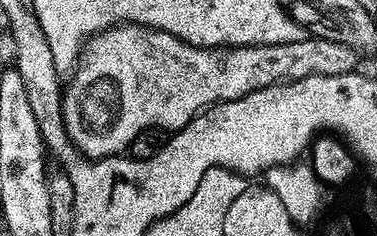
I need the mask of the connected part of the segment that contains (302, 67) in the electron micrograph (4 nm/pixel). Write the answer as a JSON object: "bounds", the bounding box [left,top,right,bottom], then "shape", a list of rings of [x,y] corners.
{"bounds":[59,22,359,161],"shape":[[[122,22],[89,37],[76,65],[78,68],[64,85],[59,107],[68,143],[73,143],[80,155],[92,161],[103,160],[106,156],[124,153],[129,143],[148,128],[182,128],[199,113],[220,104],[222,100],[238,100],[255,90],[285,81],[347,74],[356,69],[358,59],[359,53],[351,46],[343,46],[343,42],[331,42],[312,34],[305,35],[303,42],[200,48],[175,38],[170,32],[160,32],[158,28]]]}

